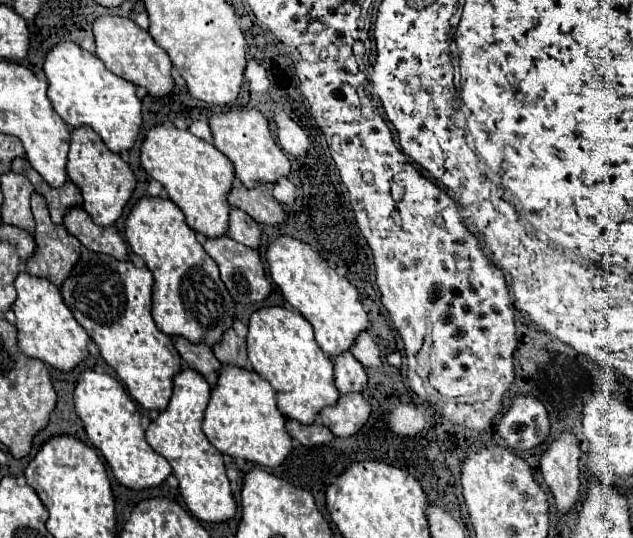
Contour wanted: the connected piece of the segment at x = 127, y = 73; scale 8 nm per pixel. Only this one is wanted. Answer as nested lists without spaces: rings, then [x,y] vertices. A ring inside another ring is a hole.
[[[102,16],[92,26],[94,40],[96,40],[96,56],[108,66],[110,72],[118,74],[120,78],[146,88],[146,92],[154,98],[168,96],[174,88],[174,80],[170,76],[172,62],[168,54],[154,42],[154,38],[144,32],[138,24],[134,24],[130,18],[122,16]]]

